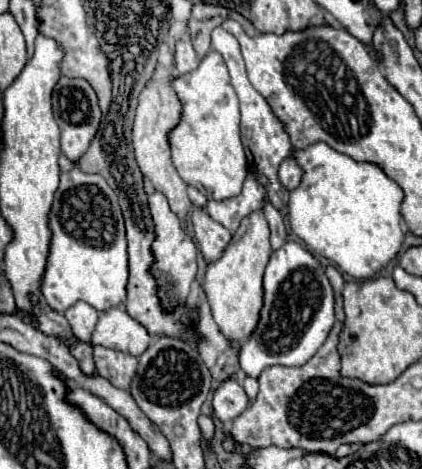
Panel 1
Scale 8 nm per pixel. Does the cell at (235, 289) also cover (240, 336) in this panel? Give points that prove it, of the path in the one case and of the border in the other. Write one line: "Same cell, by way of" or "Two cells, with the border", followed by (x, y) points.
Same cell, by way of (240, 322)

